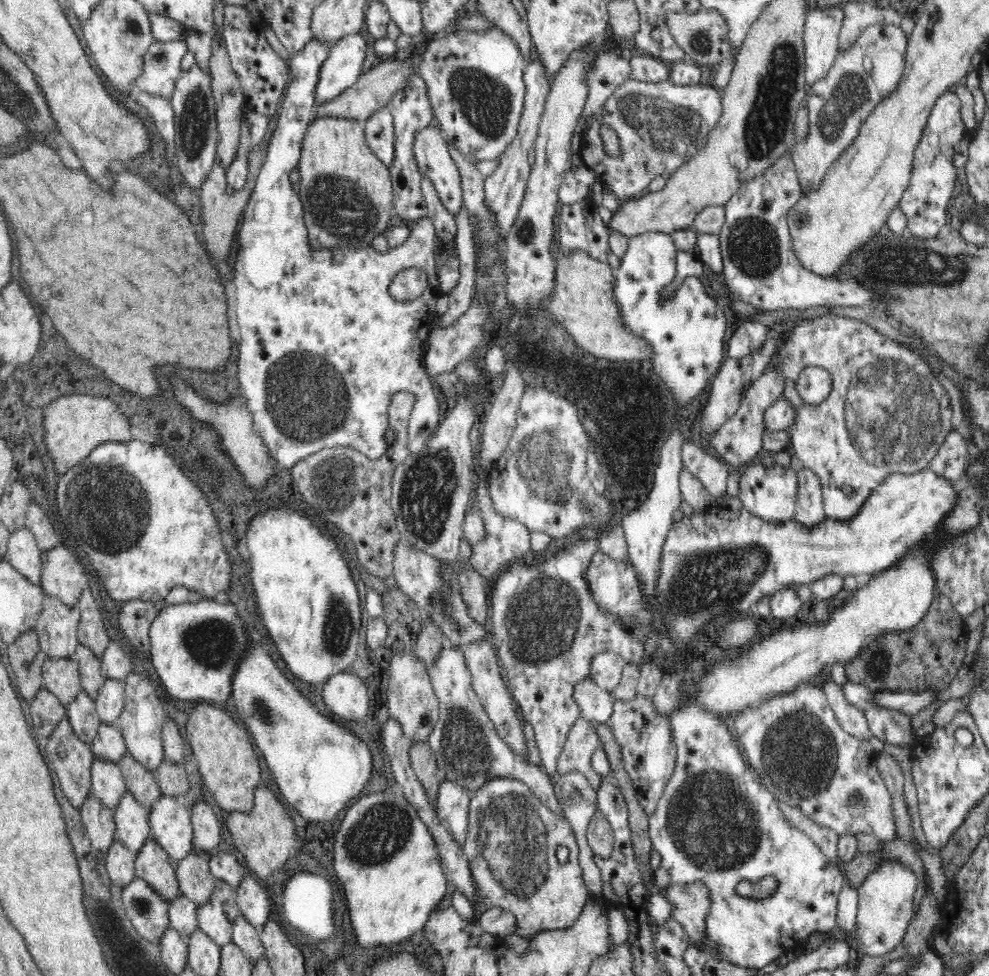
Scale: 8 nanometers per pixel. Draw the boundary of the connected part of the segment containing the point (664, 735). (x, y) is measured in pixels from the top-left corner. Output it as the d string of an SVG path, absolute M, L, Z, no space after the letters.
M636 695L631 701L613 700L613 712L608 726L612 728L614 739L622 749L623 763L640 805L647 815L654 814L676 766L677 749L670 718L662 717L654 709L652 698Z

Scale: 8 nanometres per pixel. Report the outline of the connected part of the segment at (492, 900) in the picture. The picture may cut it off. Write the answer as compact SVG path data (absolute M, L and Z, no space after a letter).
M494 779L470 795L469 827L463 849L470 862L478 901L472 906L478 918L487 908L499 906L516 917L518 938L530 943L534 935L567 932L580 916L589 892L579 866L579 846L566 820L552 812L531 789L516 780Z

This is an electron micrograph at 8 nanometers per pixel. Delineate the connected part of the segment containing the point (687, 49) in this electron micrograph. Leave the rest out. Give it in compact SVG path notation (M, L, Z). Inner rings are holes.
M705 9L692 14L685 12L666 14L666 25L670 29L674 41L682 48L685 56L696 65L712 66L727 61L731 45L729 42L728 23L726 17L718 9Z

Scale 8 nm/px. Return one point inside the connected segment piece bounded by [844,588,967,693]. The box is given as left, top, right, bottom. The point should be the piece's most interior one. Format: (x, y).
(927, 656)

